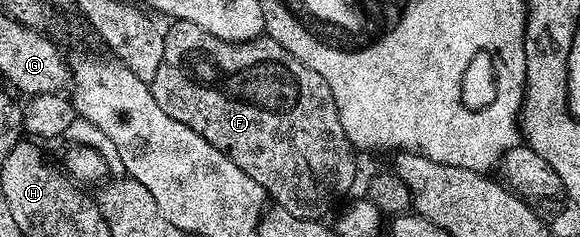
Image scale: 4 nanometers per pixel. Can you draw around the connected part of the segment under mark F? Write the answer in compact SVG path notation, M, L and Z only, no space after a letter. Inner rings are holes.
M173 20L169 25L172 26L163 30L165 47L162 48L162 61L151 82L158 107L162 107L170 119L178 119L178 123L184 123L198 133L234 162L242 173L262 185L279 208L307 221L327 218L336 200L346 196L356 181L358 153L342 127L342 119L326 79L322 79L318 71L310 71L310 67L303 65L302 75L298 73L298 77L306 85L296 81L296 95L294 99L288 99L286 71L280 71L284 65L274 65L272 57L274 49L278 48L274 39L261 35L252 41L227 41L210 35L210 31L202 31L198 23ZM300 89L306 89L306 97L302 97Z

